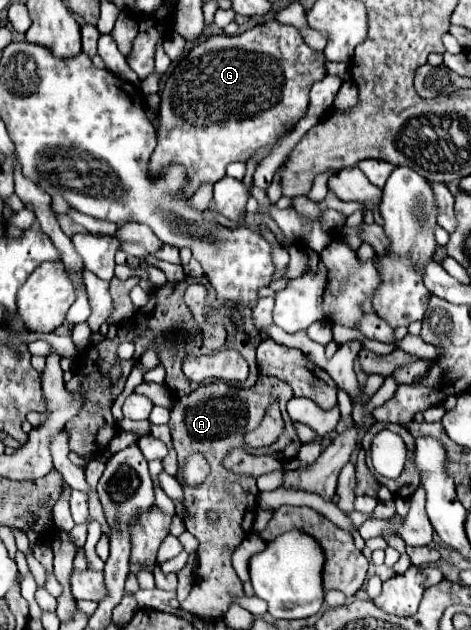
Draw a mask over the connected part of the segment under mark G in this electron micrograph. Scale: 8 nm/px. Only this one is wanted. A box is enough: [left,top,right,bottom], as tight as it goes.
[149,19,327,197]

